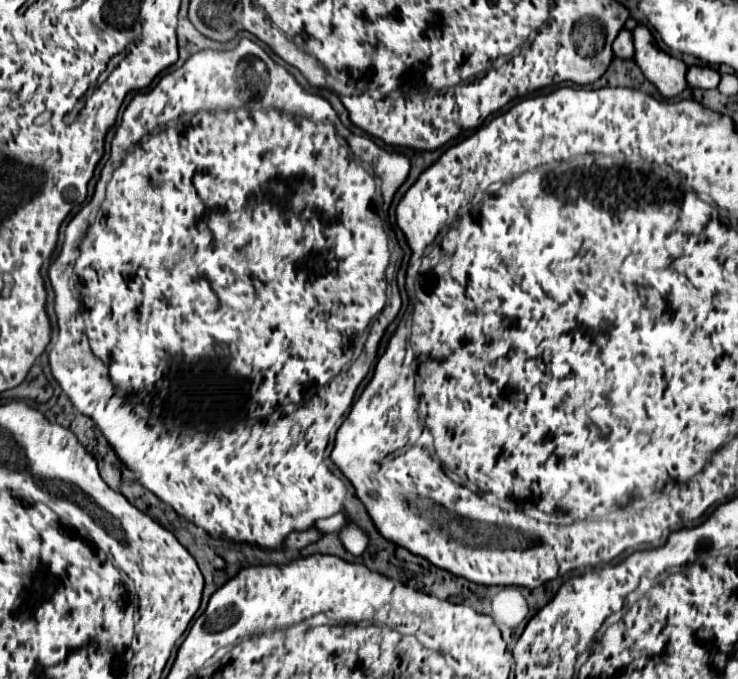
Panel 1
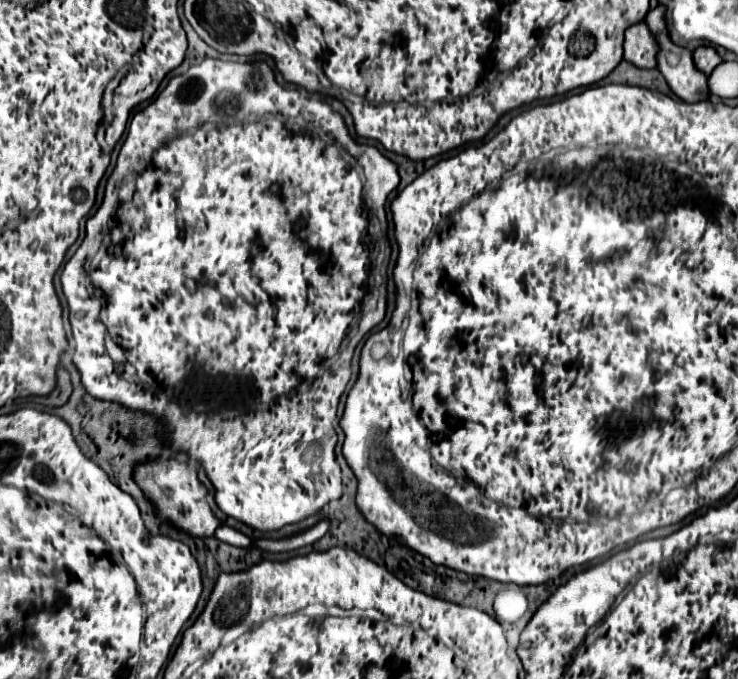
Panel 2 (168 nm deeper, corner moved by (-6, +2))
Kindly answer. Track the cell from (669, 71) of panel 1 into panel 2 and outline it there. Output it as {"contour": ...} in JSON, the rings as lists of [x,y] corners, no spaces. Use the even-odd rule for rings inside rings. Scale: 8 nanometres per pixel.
{"contour":[[[660,4],[654,10],[650,10],[646,16],[646,24],[652,30],[656,42],[660,44],[658,70],[664,74],[672,92],[684,102],[708,100],[710,98],[708,78],[694,66],[692,52],[682,46],[676,46],[670,40],[664,14],[666,14],[666,6]]]}

